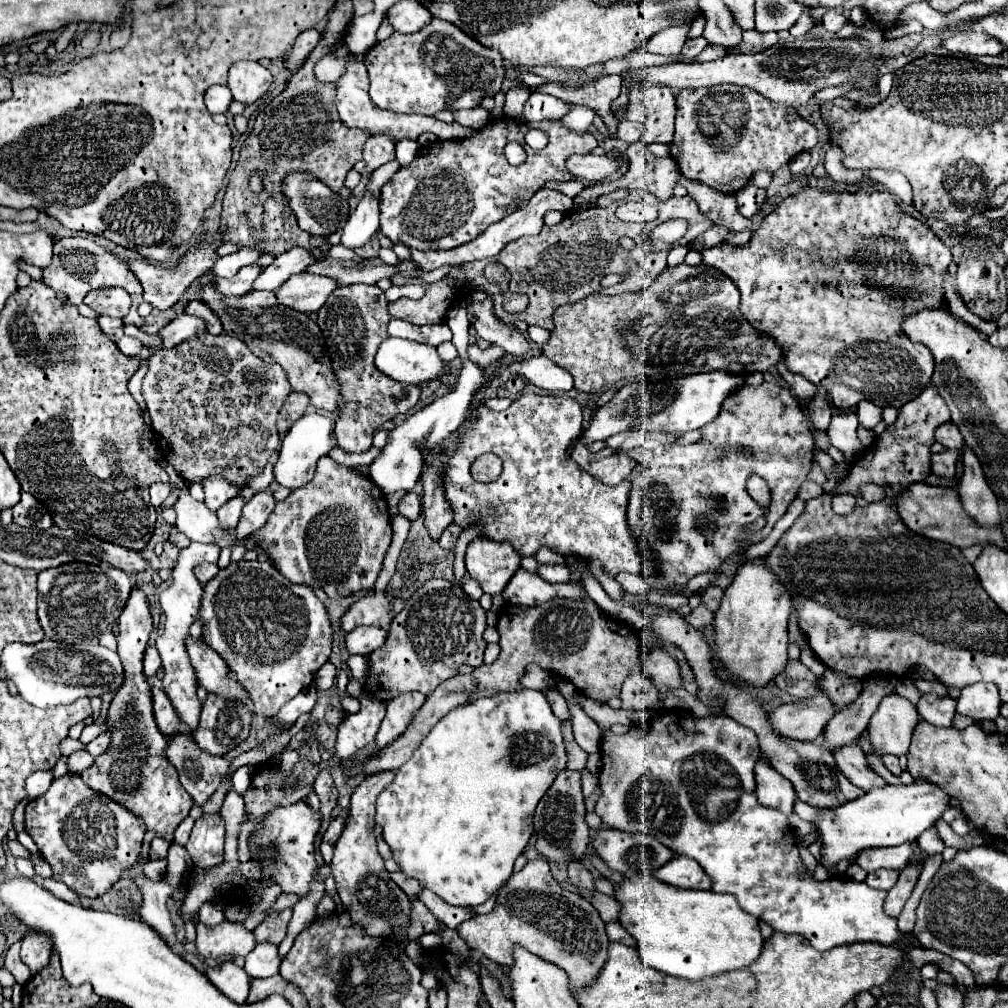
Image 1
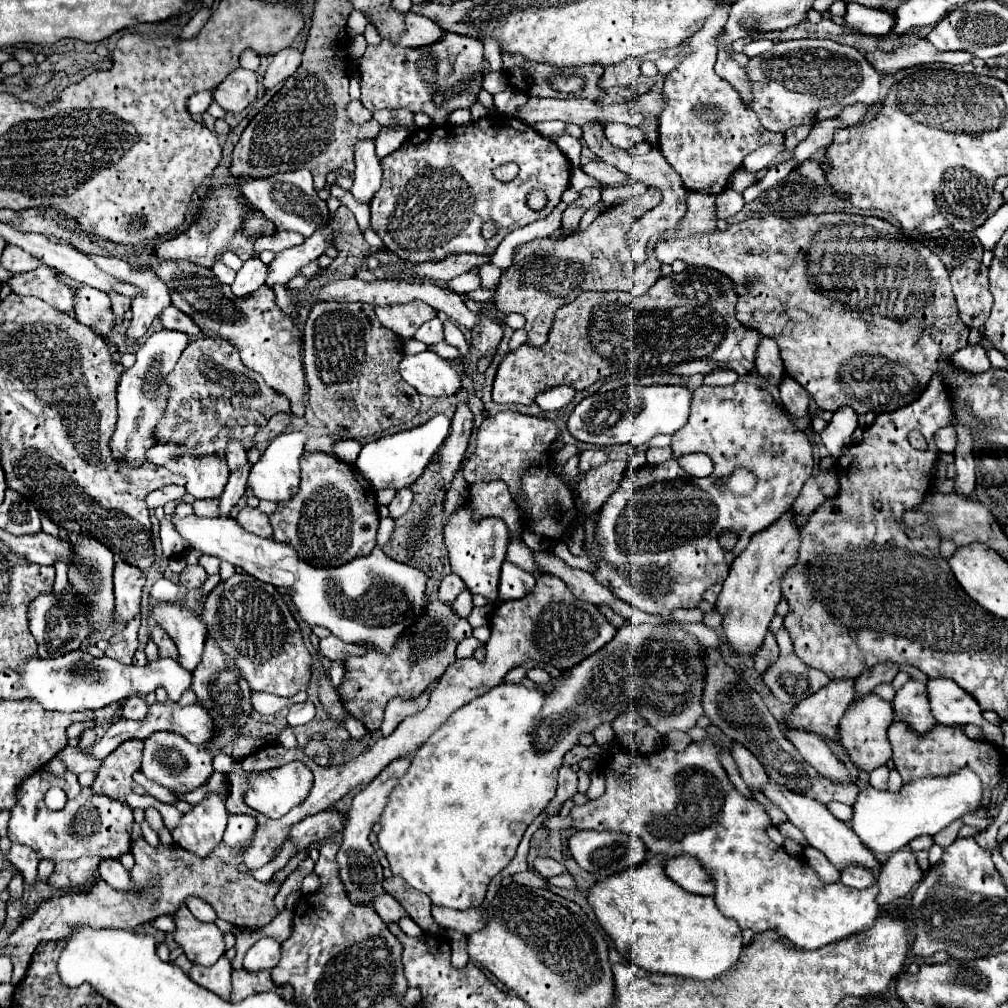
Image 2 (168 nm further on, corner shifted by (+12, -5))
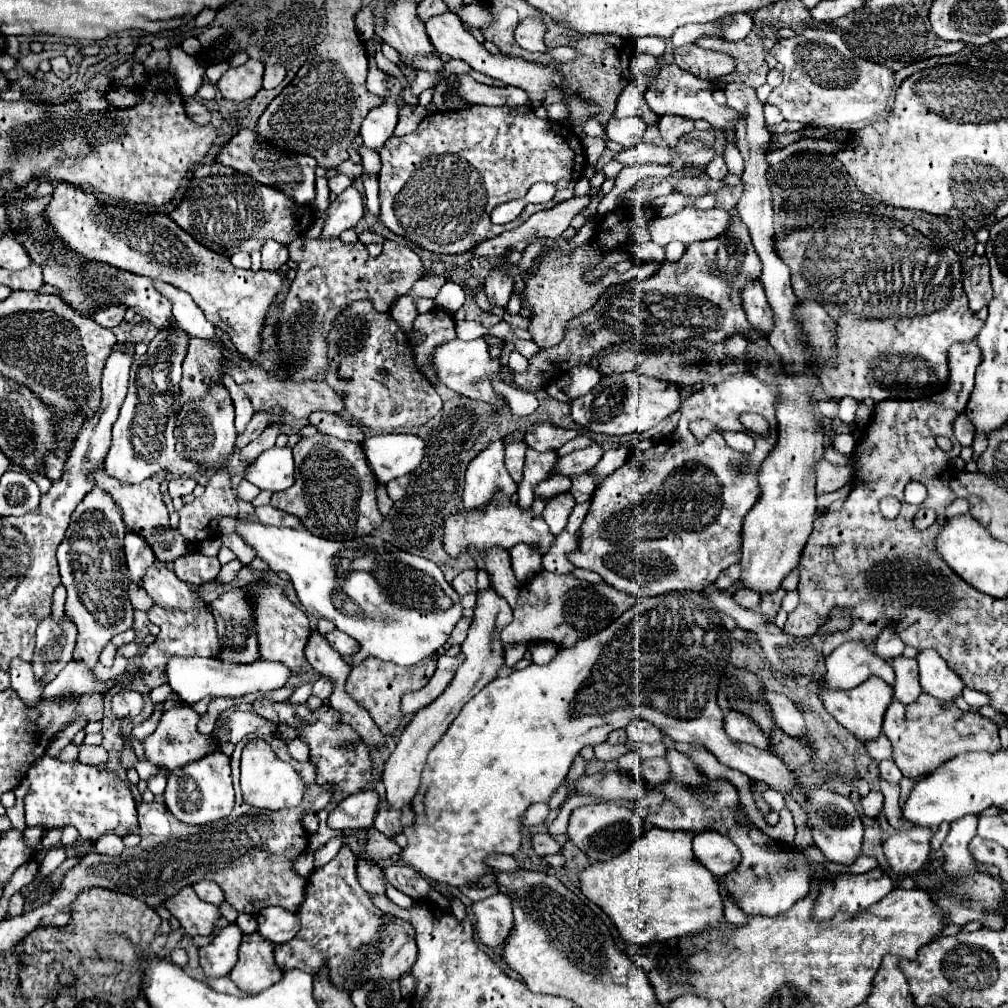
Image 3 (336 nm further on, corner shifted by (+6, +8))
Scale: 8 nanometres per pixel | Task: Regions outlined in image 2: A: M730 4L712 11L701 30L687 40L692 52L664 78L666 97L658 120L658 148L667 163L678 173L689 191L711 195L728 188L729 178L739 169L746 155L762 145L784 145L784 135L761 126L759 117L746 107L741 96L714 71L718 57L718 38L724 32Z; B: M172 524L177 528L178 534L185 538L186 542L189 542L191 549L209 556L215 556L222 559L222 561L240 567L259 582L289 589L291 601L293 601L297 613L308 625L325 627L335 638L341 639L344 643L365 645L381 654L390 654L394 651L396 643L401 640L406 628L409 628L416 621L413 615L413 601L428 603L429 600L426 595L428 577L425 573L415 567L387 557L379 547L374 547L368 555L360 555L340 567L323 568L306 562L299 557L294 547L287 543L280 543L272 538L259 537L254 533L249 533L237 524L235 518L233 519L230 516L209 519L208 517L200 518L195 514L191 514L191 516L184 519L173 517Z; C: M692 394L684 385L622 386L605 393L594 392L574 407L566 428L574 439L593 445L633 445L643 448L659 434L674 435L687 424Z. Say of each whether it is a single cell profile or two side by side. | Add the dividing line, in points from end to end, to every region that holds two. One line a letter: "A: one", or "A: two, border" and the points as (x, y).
A: one
B: one
C: one

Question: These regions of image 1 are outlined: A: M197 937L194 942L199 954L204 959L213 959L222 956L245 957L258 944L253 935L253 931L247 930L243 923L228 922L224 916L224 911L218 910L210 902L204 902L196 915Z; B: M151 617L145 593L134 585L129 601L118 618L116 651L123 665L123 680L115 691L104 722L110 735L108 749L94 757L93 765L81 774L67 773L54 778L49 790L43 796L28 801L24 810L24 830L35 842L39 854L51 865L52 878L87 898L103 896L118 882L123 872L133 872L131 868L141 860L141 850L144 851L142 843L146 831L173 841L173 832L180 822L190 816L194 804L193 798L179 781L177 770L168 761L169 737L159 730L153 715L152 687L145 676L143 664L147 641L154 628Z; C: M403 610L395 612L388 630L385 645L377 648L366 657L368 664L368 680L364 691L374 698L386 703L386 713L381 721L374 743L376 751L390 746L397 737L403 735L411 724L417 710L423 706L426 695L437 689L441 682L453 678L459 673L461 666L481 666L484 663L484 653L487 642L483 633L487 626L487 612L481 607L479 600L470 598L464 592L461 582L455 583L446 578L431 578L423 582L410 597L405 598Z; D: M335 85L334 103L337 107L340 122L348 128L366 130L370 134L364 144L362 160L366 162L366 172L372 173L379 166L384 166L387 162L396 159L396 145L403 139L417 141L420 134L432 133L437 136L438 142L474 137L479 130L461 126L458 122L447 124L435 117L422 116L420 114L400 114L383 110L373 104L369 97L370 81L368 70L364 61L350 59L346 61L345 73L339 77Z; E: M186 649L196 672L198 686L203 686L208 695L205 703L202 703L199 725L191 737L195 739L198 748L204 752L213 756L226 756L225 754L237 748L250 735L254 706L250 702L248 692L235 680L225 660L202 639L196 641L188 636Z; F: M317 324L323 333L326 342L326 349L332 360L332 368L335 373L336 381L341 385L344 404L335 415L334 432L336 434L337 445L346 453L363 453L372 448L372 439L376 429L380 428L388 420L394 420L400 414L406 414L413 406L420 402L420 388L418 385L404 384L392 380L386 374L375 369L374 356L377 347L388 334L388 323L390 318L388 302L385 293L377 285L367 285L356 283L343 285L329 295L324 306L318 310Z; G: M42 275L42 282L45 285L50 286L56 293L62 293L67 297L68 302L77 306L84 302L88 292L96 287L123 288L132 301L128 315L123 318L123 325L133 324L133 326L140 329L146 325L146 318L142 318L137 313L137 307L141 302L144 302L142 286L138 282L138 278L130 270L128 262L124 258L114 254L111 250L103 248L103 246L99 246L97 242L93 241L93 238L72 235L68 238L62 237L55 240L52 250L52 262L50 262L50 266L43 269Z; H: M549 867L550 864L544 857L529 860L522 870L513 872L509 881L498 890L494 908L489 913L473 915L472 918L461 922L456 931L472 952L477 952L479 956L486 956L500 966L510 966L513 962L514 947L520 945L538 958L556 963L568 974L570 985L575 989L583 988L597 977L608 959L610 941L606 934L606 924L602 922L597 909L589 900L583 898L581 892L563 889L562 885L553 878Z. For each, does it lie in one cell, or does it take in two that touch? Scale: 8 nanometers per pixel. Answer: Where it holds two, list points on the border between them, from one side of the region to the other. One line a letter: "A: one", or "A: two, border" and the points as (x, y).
A: two, border (226, 919), (212, 926), (207, 926), (197, 921)
B: two, border (77, 775), (92, 789), (107, 795), (138, 817), (142, 821), (145, 831)
C: two, border (426, 694), (418, 690), (406, 691), (391, 698), (386, 703)
D: two, border (370, 136), (383, 134), (395, 145)
E: two, border (208, 695), (210, 693), (216, 694), (227, 700), (236, 700), (252, 714)
F: one
G: one
H: one

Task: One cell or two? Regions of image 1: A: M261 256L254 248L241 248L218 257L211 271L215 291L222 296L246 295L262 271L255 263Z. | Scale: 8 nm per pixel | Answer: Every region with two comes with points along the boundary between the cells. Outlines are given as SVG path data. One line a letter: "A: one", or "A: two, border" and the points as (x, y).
A: two, border (254, 263), (248, 263), (229, 278), (213, 276)

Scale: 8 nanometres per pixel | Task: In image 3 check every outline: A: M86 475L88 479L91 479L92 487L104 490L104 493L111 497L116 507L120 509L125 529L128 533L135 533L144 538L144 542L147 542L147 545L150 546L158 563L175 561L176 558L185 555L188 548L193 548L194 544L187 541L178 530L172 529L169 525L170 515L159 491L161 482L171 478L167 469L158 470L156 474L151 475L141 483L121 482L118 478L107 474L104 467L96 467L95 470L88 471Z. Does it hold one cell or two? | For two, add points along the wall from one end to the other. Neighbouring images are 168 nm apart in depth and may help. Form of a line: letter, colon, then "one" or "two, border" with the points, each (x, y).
A: one

